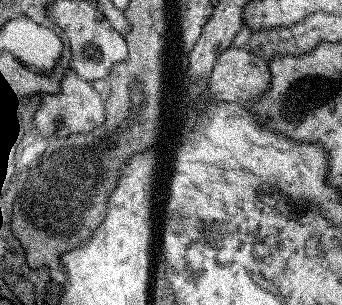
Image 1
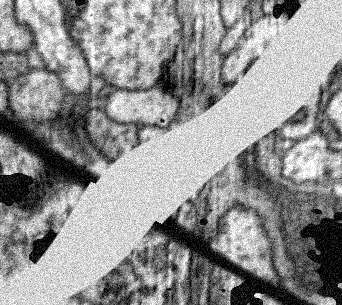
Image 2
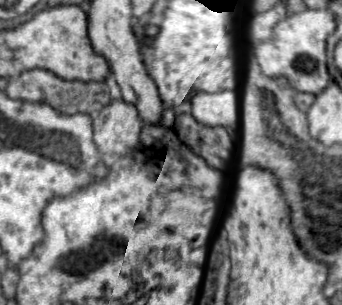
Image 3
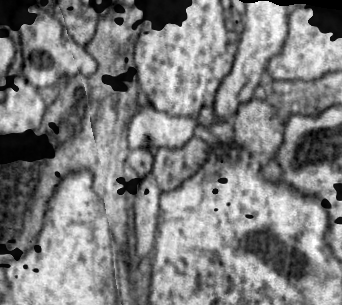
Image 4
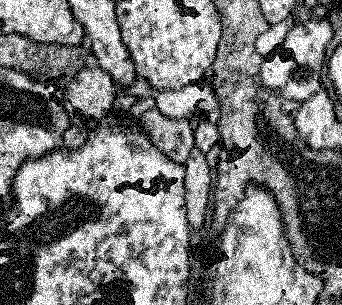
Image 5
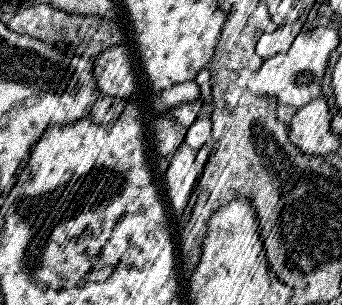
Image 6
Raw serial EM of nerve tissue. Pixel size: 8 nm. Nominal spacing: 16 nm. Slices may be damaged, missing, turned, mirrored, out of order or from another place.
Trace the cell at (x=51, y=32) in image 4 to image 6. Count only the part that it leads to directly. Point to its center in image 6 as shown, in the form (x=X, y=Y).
(x=296, y=77)

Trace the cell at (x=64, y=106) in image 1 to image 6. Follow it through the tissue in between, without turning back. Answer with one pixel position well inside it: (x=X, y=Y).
(x=310, y=130)

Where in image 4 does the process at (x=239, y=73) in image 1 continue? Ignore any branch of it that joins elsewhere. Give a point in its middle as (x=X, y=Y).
(x=258, y=129)

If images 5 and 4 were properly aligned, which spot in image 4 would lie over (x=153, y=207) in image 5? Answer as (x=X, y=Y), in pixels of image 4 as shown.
(x=188, y=235)

